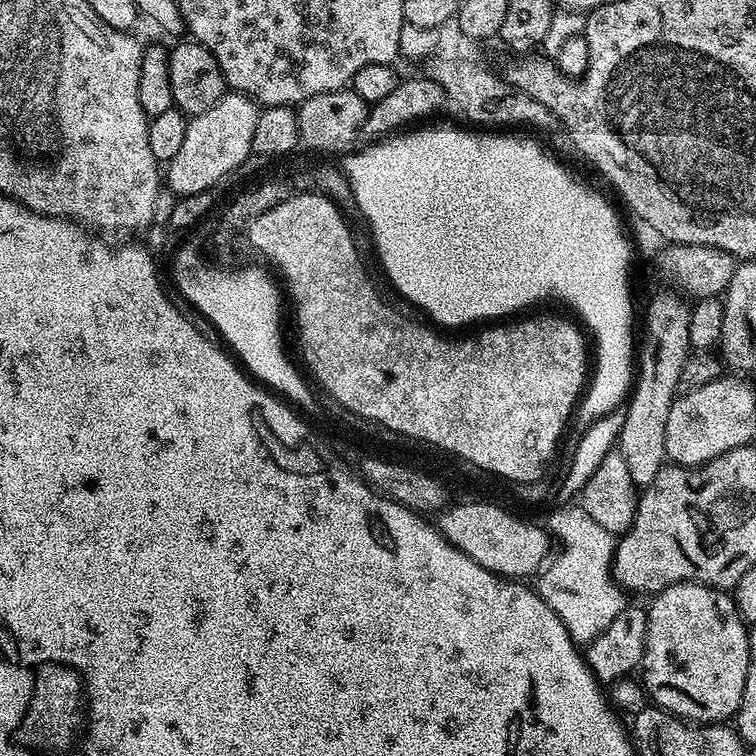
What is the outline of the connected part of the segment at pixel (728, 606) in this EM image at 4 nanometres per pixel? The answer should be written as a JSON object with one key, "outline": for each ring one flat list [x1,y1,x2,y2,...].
{"outline":[[671,584,666,586,661,592,655,593,651,597,652,605,647,605,648,625,646,626,646,646,644,647,644,662,642,665,642,683,647,699,657,708,670,713,671,716,678,717,679,720,686,720,694,724,718,724,728,722,736,715,742,702,742,690,746,690,746,670,748,669,748,659,750,650,748,649,749,625,745,624,735,600,727,591,711,588,705,584]]}

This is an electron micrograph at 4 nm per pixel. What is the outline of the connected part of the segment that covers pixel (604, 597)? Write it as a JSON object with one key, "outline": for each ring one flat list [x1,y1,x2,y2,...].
{"outline":[[579,506,554,509,548,516,546,528,555,539,556,536,560,539,560,553,557,556,555,553,535,577,534,591,544,599,546,606,550,606,550,610,554,610,554,614,558,614,573,642,577,646,587,646,602,634,602,630,606,630,622,607,621,589,610,582,613,533,600,528,598,522,594,522,594,518]]}

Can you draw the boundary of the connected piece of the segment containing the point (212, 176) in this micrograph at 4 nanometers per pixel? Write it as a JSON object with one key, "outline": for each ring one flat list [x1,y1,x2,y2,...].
{"outline":[[228,90,225,91,225,94,222,98,218,98,218,102,214,102,214,106,210,106,210,110,202,110,202,114,198,114,197,116,191,117,191,119,189,119,188,125,186,126,186,138,182,142,182,150,178,150,178,154,174,154,174,158,172,160,167,161,167,187,171,189,171,191,175,193,177,197,189,196,190,194,198,194,199,192,206,192,215,189,217,187,215,184,218,183,219,180,226,179,227,176,235,170,235,168,240,168,243,166,244,163,247,162,248,156,251,157,253,155,252,143,254,142,254,130,258,126,258,118,260,117,261,111,261,105,257,104,256,101,252,99,252,97,245,96,243,92,234,92]]}

